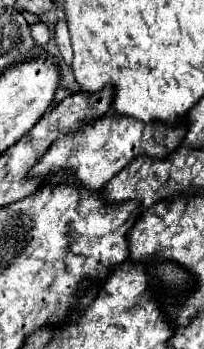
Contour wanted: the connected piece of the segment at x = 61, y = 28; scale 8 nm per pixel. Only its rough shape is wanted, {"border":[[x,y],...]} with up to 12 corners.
{"border":[[64,21],[54,25],[54,39],[60,55],[70,65],[72,49]]}

